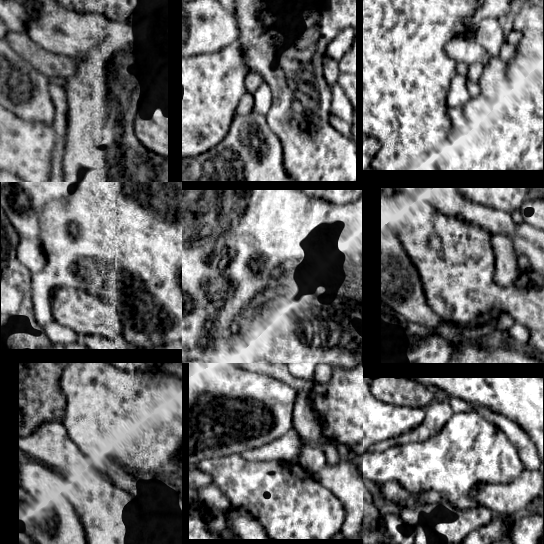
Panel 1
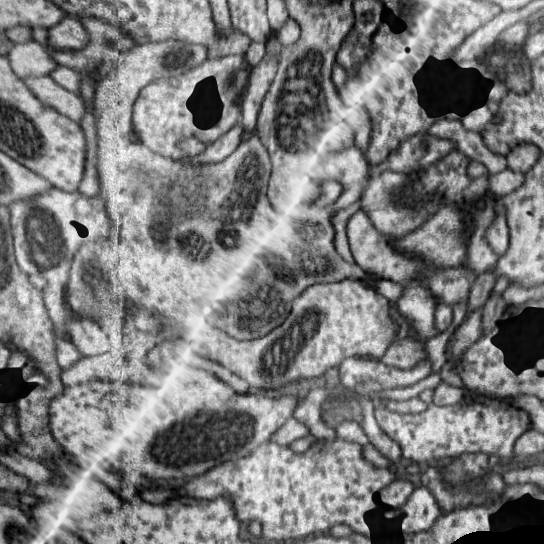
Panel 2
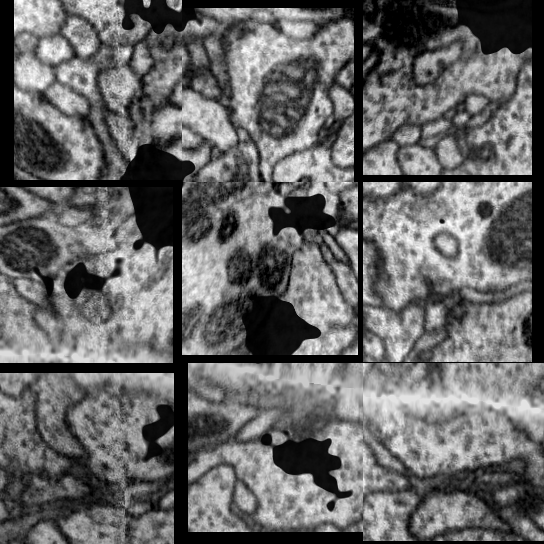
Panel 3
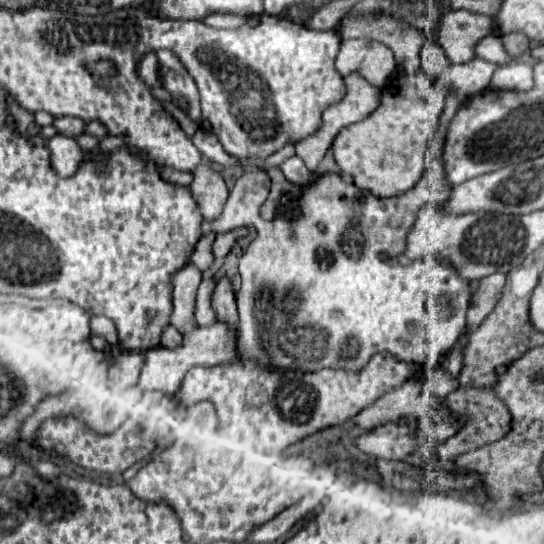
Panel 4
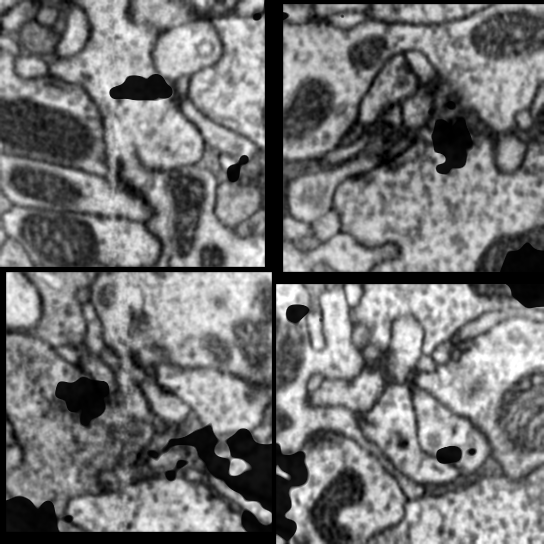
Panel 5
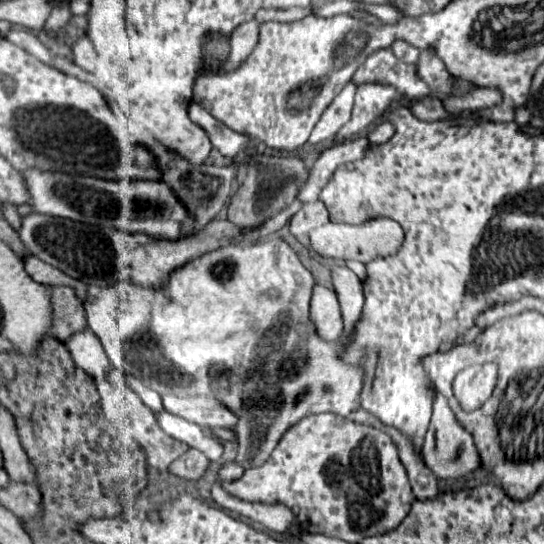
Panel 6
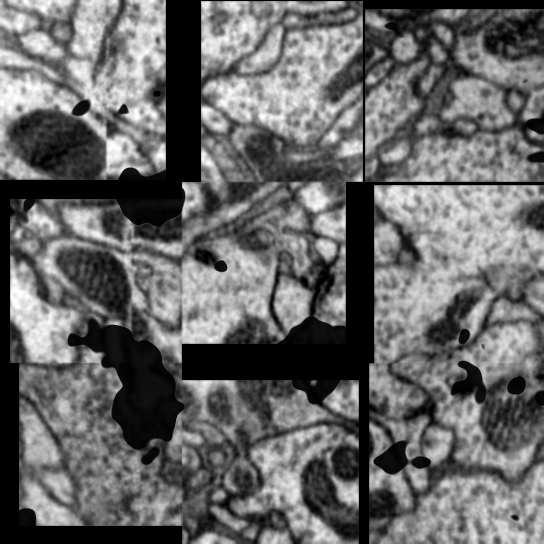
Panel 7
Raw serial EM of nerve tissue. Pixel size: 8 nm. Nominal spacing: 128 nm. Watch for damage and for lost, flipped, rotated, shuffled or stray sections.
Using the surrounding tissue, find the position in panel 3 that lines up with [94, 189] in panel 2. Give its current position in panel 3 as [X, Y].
[80, 199]

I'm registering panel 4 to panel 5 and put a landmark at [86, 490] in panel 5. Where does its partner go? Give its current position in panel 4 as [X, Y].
[467, 509]

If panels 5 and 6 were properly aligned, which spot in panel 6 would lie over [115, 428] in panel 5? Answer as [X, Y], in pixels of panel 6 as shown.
[115, 444]

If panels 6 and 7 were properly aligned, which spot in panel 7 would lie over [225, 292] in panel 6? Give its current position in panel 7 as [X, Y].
[203, 271]

